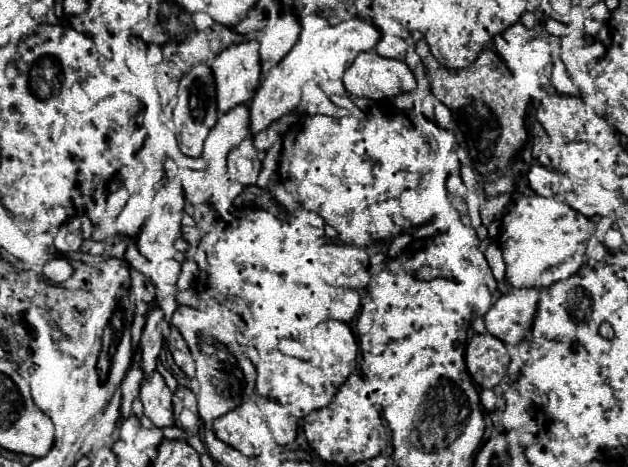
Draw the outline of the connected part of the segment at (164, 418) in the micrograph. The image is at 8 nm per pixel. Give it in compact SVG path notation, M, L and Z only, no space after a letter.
M154 374L148 382L140 386L140 402L144 406L142 414L160 430L174 426L174 406L172 406L172 392L164 386L162 378Z

